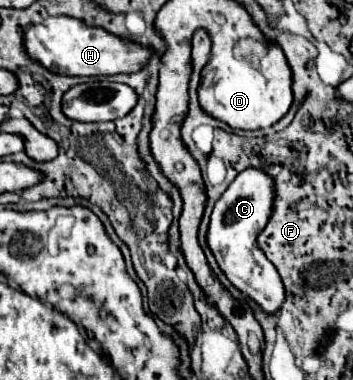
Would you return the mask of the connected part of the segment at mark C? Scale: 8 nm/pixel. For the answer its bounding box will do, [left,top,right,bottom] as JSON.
[207,168,285,314]

